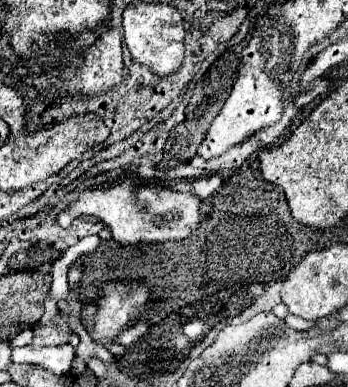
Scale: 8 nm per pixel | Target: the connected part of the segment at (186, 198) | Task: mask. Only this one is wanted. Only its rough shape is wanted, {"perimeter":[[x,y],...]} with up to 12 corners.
{"perimeter":[[156,184],[82,192],[58,222],[94,216],[122,246],[184,240],[200,200]]}

